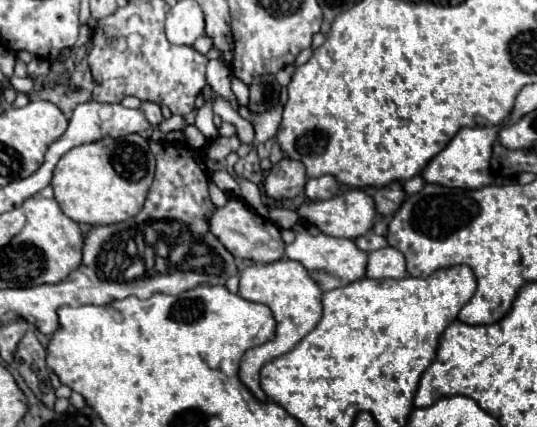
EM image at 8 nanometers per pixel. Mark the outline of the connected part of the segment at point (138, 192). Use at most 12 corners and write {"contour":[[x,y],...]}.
{"contour":[[146,138],[82,144],[54,168],[78,224],[140,212],[154,180]]}

